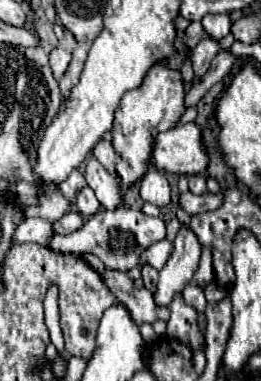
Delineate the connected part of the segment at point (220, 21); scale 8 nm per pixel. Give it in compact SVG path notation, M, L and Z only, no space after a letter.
M206 16L202 20L202 24L204 24L204 30L216 40L220 40L222 36L226 36L230 32L230 18L228 16Z

